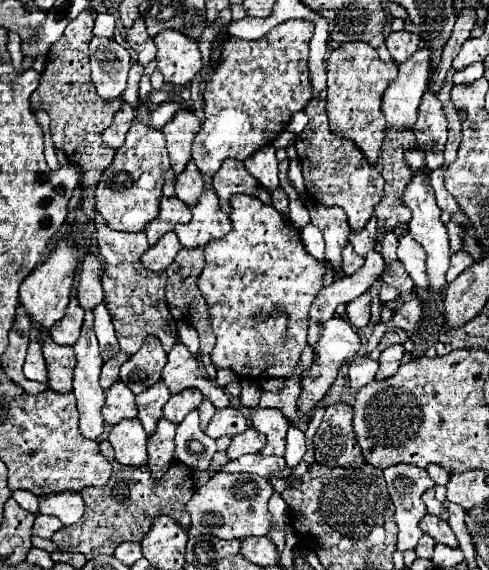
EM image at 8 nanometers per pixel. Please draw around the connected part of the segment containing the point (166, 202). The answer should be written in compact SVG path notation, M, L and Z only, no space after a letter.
M162 197L160 199L160 215L146 227L146 235L148 235L148 243L154 245L158 243L158 239L172 231L178 223L190 223L192 215L190 215L190 207L184 205L178 197Z

